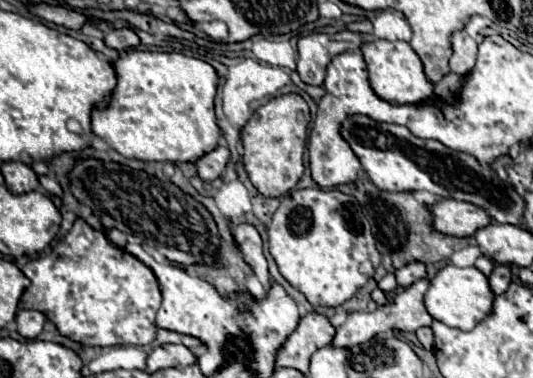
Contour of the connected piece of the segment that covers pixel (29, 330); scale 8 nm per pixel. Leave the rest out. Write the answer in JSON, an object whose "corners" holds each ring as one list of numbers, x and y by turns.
{"corners":[[21,309,17,313,17,331,19,335,23,335,25,339,35,339,41,331,43,331,43,323,45,323,45,315,41,311,27,311]]}

